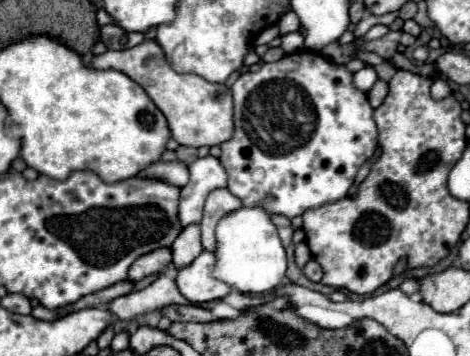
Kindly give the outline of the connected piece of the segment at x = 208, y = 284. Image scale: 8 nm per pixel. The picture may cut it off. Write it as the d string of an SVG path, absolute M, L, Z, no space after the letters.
M201 252L187 268L177 274L177 288L191 304L205 304L231 294L231 286L213 276L215 254Z

